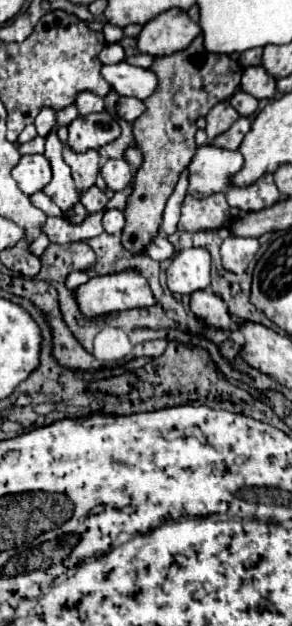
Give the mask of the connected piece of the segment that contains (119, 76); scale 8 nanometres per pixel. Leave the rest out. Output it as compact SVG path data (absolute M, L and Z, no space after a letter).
M127 61L115 63L115 65L103 65L101 75L105 81L123 97L137 97L147 99L157 89L157 75L153 75L151 69L133 67Z

